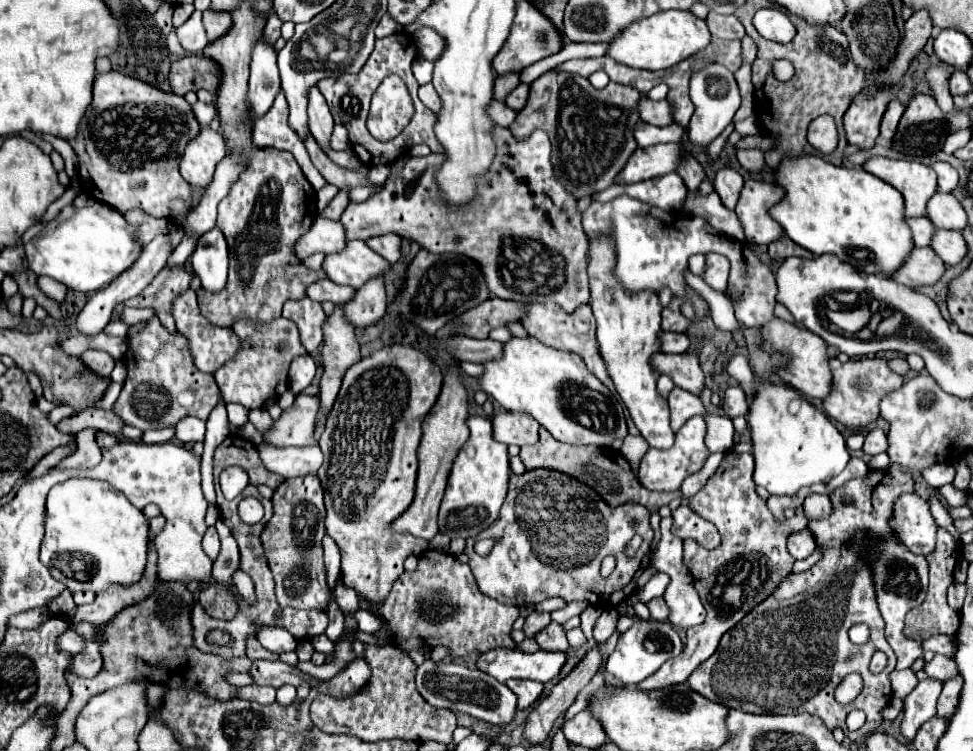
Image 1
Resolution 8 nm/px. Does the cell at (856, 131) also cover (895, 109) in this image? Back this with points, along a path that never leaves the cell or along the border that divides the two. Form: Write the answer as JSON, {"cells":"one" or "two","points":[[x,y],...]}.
{"cells":"two","points":[[879,141],[880,124],[884,112],[886,111],[889,101],[891,101],[891,97],[896,96]]}

